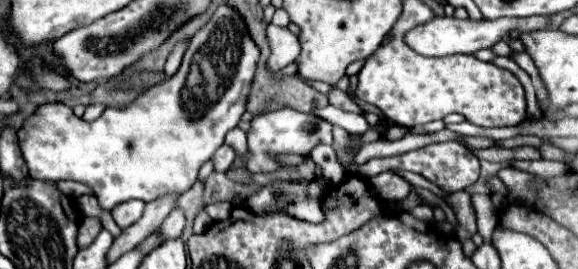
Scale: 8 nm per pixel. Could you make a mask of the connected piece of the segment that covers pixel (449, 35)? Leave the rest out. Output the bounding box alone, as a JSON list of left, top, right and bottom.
[404,17,548,57]

